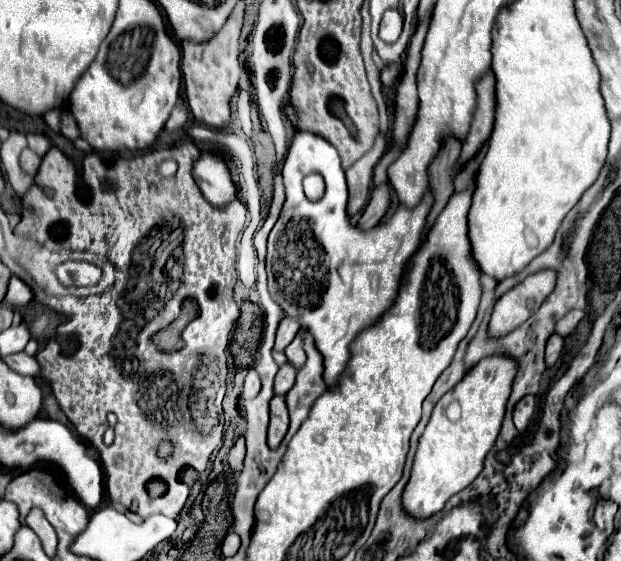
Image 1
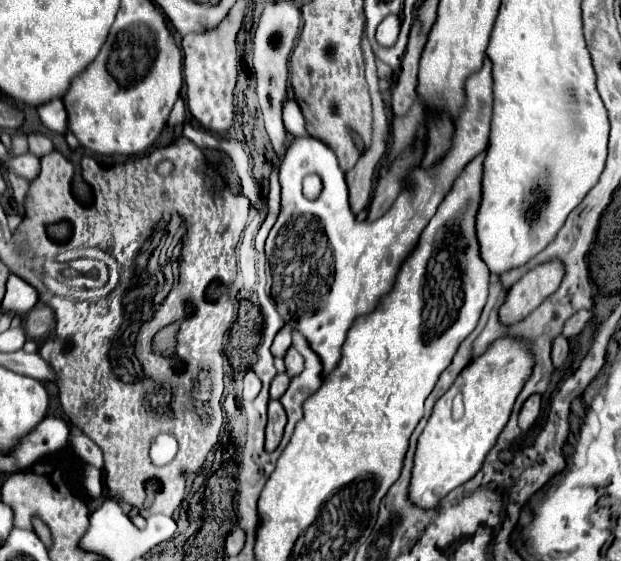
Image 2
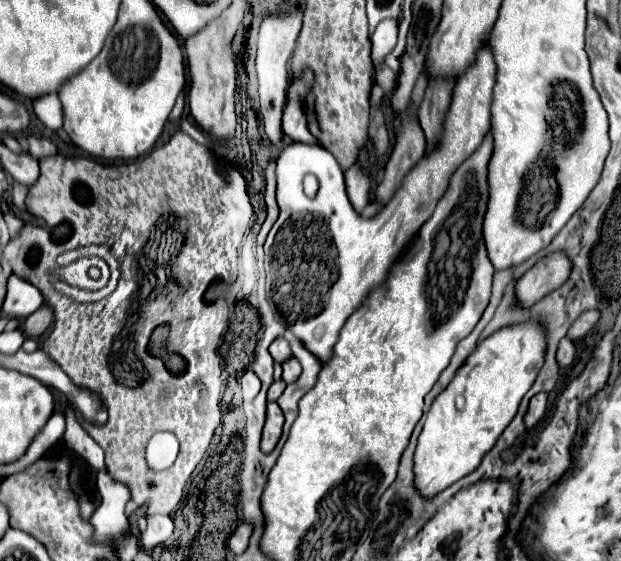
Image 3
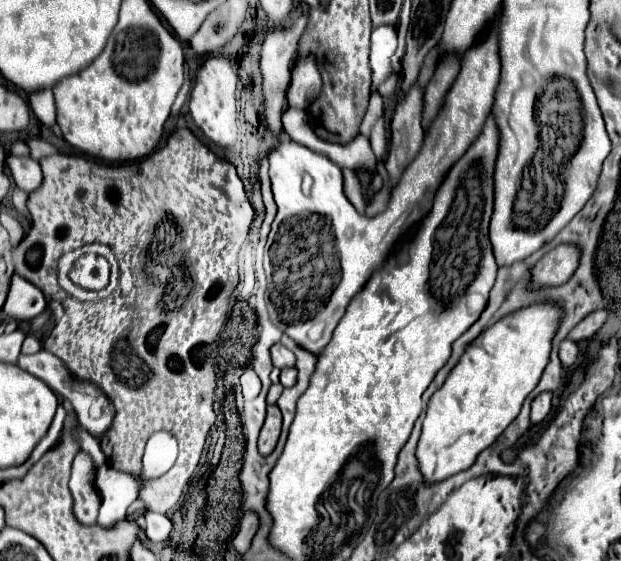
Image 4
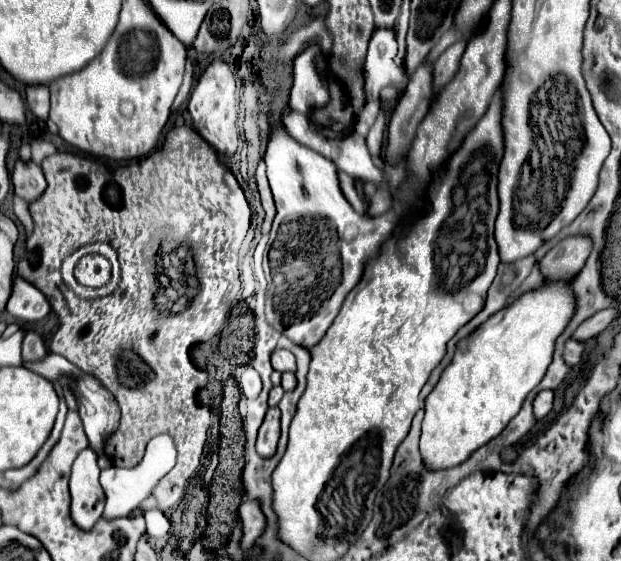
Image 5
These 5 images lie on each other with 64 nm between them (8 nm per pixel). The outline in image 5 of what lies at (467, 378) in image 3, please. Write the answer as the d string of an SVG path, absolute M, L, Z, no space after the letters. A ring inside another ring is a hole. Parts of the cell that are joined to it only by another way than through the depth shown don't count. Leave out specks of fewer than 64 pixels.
M544 280L542 286L524 292L510 306L494 312L484 324L480 324L466 340L456 346L452 362L444 368L438 384L424 402L426 414L422 420L420 452L428 468L440 470L464 462L476 448L484 446L506 428L506 424L518 414L528 392L544 378L554 354L554 342L564 332L572 316L574 292L570 292L570 280Z

